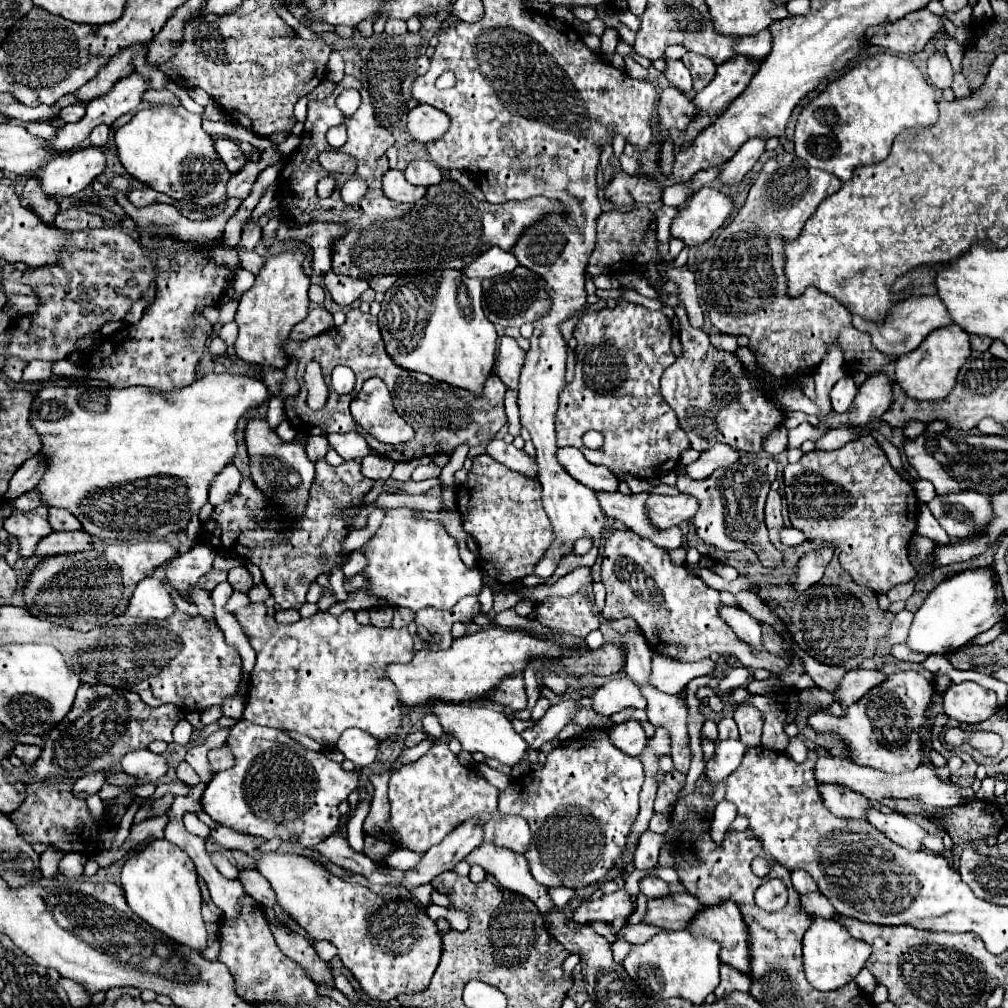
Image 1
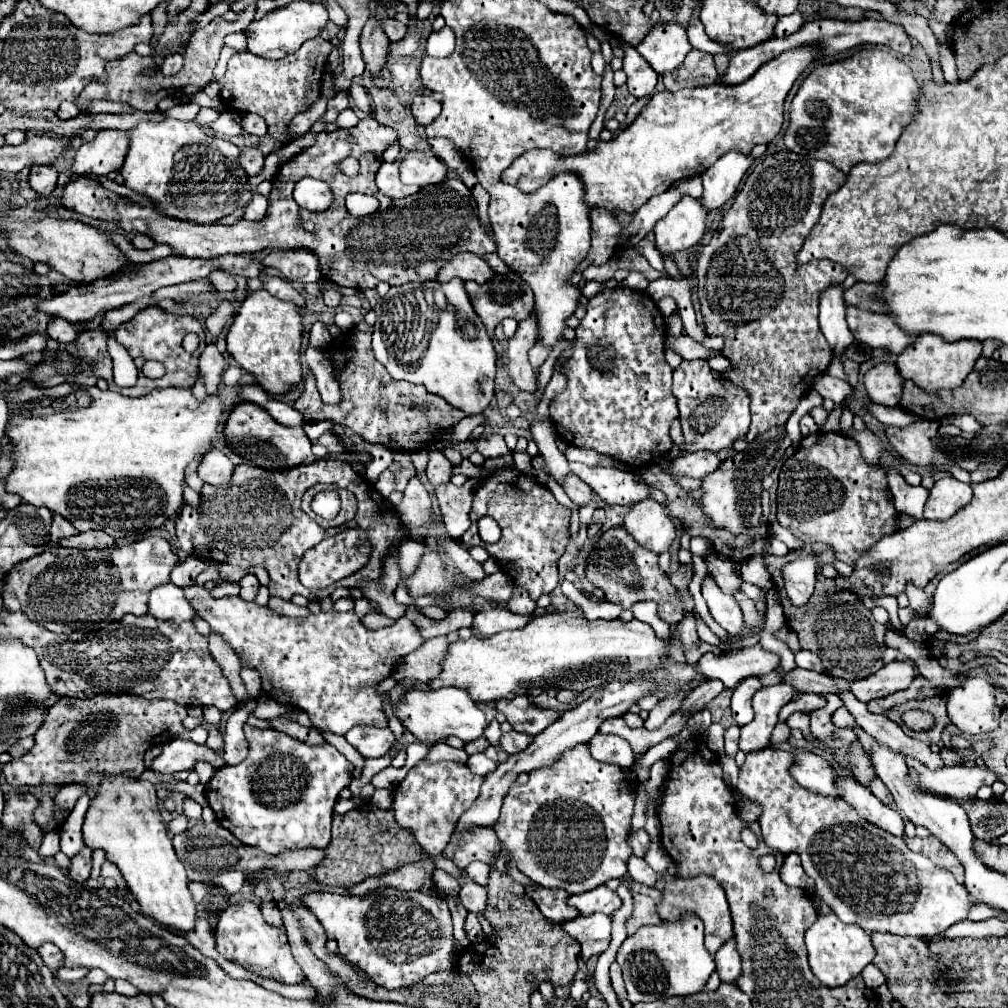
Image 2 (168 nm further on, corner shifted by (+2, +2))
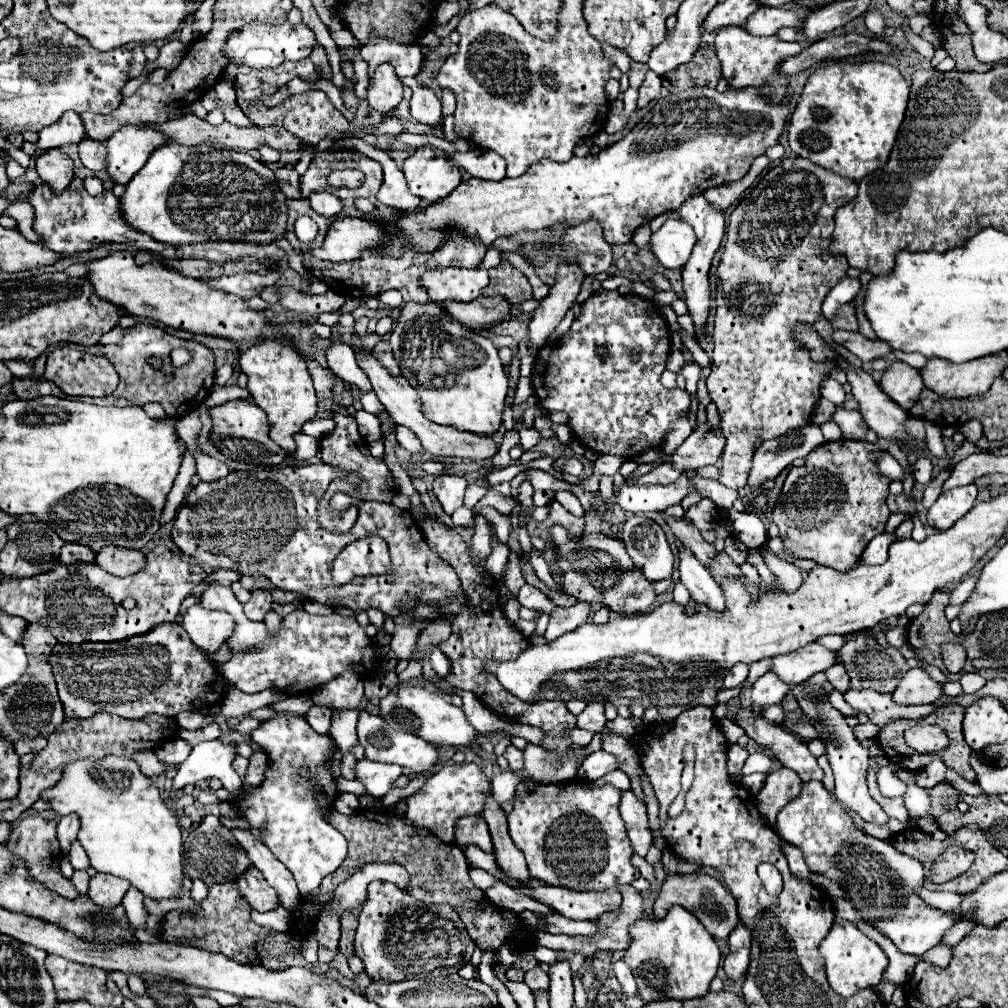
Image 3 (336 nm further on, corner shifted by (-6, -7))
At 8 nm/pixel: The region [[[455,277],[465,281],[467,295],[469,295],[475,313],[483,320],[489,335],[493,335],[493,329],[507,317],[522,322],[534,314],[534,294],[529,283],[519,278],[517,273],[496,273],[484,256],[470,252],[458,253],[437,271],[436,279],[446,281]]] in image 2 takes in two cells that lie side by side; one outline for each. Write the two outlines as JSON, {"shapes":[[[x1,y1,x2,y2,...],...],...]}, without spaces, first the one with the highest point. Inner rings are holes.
{"shapes":[[[463,252,447,261,442,269,437,271,436,279,446,281,457,277,463,281,473,280,482,284,489,281,493,275,496,275,496,270,484,256]],[[496,273,489,281,482,284,473,280,465,281,465,288,475,313,483,320,489,335,493,335,493,329,507,317,522,322,530,318,531,314,534,314,534,294,531,286,519,278,517,273]]]}

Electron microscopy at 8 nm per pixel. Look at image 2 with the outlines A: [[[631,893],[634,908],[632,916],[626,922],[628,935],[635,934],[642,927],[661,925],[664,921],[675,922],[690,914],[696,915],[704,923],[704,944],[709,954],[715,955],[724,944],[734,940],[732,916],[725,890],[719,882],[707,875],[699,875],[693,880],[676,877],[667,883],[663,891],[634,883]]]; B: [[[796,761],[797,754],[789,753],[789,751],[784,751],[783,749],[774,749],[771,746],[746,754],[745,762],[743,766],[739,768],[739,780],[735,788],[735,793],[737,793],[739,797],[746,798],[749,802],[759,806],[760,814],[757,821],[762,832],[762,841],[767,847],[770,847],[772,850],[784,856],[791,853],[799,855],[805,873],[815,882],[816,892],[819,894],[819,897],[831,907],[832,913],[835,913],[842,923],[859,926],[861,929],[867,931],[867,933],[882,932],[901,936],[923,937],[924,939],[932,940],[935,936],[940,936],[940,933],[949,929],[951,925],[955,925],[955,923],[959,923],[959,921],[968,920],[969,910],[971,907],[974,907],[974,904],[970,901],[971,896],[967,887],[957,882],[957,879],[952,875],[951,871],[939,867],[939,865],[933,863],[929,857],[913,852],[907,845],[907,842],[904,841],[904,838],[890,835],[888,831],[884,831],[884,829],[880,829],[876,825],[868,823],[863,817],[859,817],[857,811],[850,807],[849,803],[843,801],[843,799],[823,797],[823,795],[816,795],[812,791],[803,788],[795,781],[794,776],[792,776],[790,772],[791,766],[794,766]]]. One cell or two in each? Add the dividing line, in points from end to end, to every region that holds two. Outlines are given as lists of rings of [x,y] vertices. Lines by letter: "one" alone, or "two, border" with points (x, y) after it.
A: two, border (662, 891), (657, 911), (664, 920)
B: one

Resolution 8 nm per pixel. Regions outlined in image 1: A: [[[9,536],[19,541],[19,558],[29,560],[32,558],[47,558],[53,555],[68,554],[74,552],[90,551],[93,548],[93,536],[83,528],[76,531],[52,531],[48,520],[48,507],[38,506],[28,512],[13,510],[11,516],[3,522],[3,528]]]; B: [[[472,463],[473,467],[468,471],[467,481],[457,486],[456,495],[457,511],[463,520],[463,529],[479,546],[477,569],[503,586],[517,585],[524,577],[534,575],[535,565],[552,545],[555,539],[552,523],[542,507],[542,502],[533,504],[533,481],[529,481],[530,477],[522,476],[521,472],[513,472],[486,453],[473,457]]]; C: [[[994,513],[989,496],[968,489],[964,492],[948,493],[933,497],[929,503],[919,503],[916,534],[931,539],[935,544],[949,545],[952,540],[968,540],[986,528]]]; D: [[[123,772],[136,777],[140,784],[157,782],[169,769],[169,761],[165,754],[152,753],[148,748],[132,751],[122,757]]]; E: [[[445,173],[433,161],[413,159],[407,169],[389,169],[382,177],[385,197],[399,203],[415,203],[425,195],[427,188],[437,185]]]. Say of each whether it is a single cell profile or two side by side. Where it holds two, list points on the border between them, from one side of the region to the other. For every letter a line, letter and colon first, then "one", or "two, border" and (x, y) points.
A: two, border (52, 531), (37, 544), (35, 550), (36, 557)
B: one
C: two, border (926, 503), (938, 524), (952, 539)
D: one
E: two, border (402, 171), (408, 182), (422, 185), (426, 188)

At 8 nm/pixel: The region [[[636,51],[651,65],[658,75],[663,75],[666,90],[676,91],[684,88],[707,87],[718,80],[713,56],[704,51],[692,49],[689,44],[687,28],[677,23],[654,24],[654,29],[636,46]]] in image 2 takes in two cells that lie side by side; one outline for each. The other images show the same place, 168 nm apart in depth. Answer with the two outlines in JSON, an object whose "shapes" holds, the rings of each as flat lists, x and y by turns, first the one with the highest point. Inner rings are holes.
{"shapes":[[[677,23,654,24,654,29,636,46,636,51,658,75,674,74,691,51,687,28]],[[691,48,683,66,674,71,674,74,665,74,663,80,666,90,676,91,714,85,718,80,718,74,712,55]]]}

